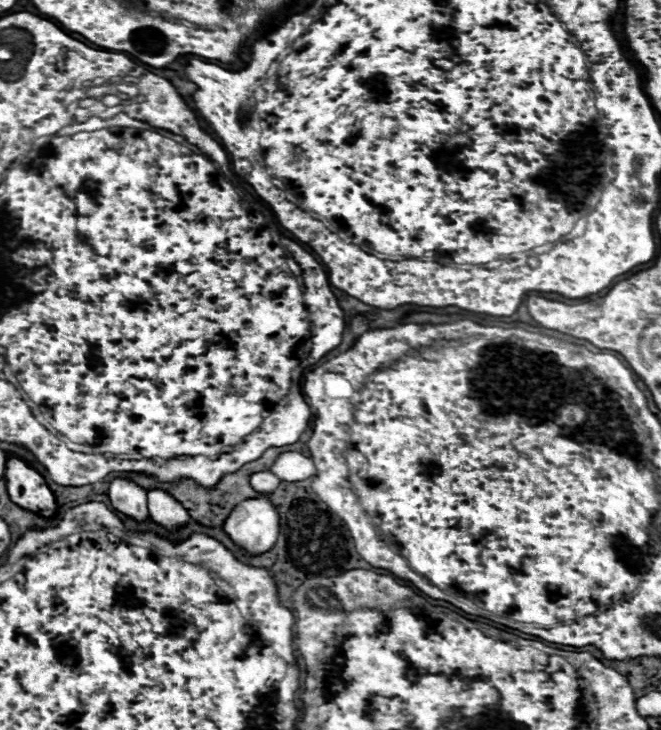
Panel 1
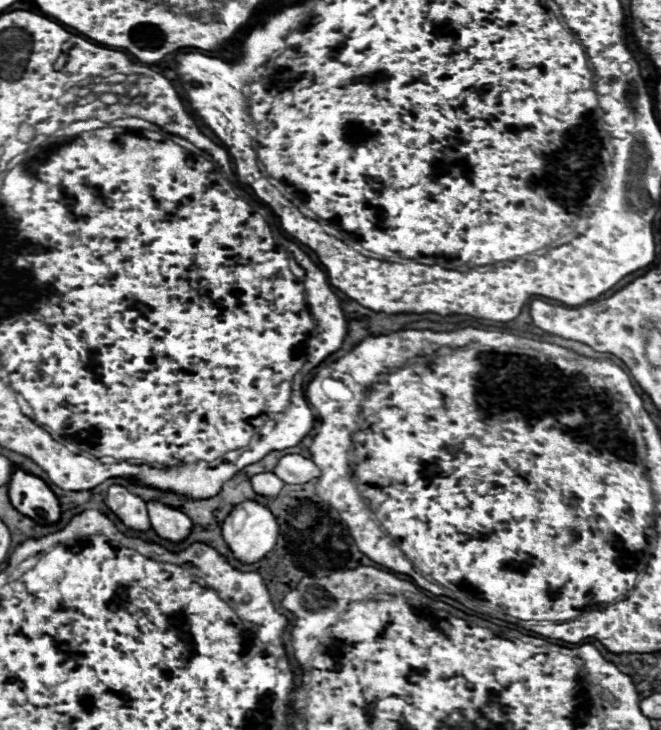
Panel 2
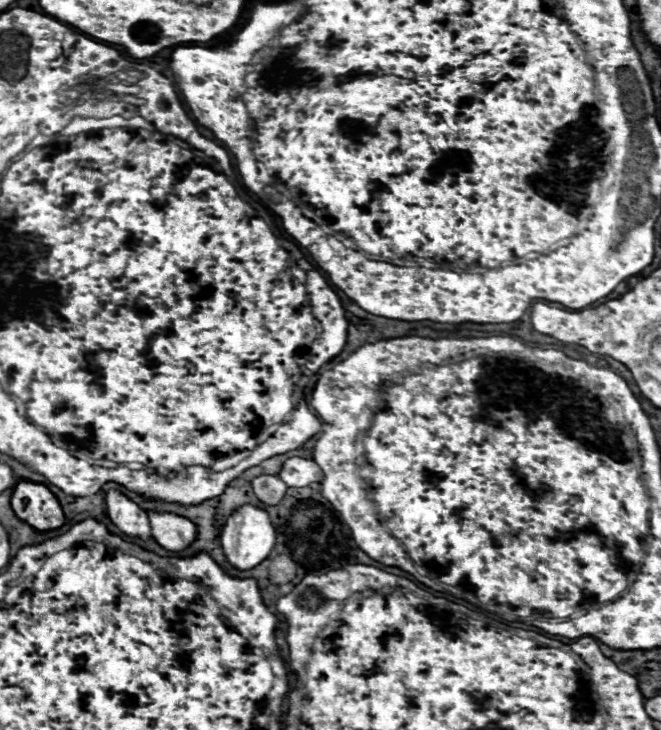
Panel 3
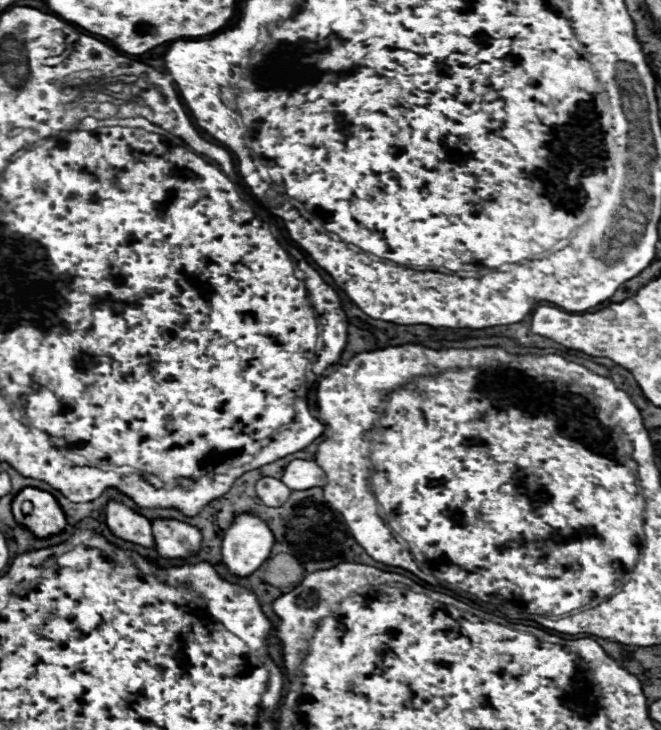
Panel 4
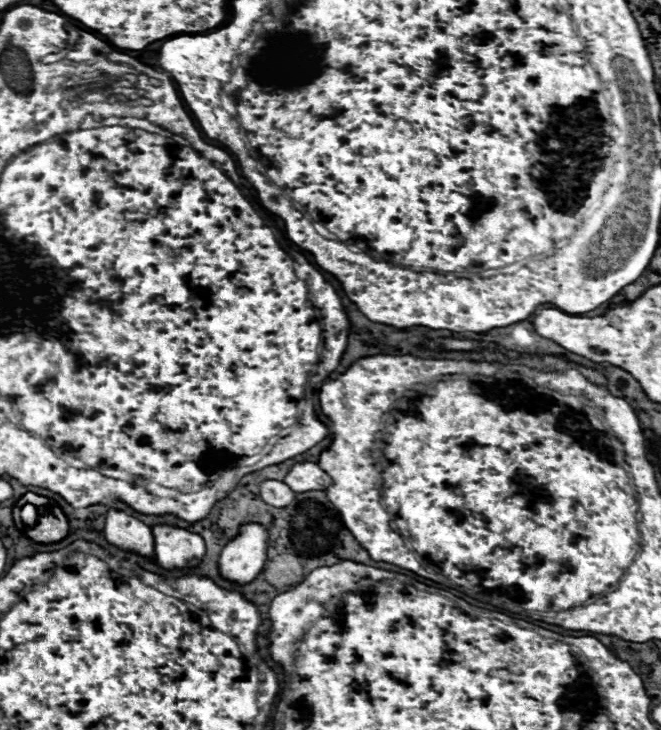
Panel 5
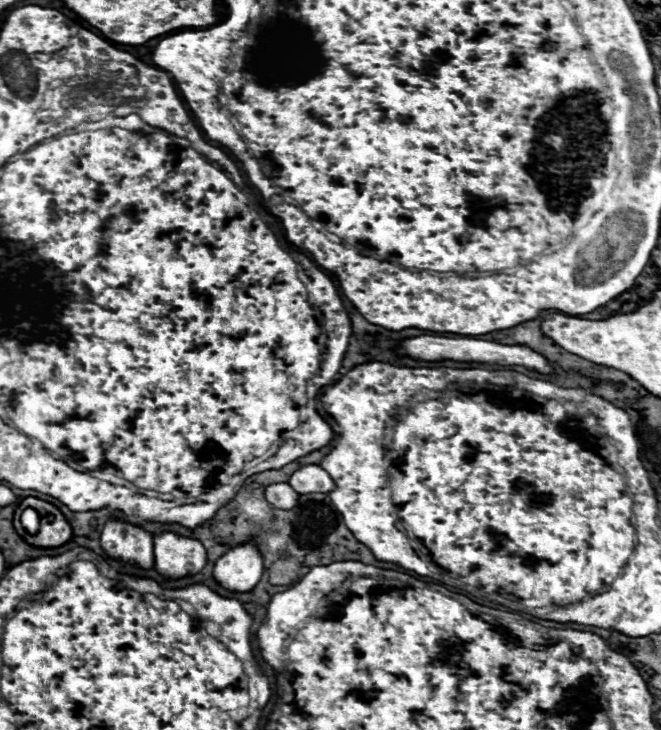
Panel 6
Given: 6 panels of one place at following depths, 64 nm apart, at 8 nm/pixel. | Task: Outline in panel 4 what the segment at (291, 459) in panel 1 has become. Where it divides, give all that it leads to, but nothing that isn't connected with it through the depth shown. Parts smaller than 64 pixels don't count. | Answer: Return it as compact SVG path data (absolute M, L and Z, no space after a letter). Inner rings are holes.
M292 460L282 474L282 482L292 490L306 490L312 486L324 486L326 474L312 460Z

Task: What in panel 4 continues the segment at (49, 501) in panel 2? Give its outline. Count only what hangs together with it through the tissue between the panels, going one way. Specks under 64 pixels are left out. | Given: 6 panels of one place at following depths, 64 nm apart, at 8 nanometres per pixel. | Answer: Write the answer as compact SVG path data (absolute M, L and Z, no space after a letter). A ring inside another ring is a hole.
M32 486L22 488L12 498L12 512L14 512L14 518L18 520L18 524L22 524L24 528L30 528L30 532L34 532L38 538L60 534L66 528L66 516L62 512L60 504L46 490L38 490ZM26 500L30 500L34 506L28 516L24 516L20 510L22 502L26 502Z

